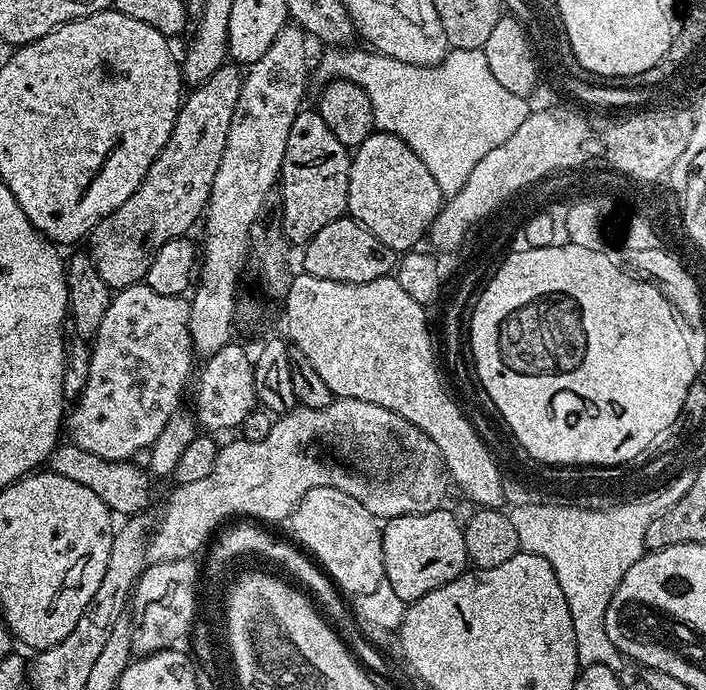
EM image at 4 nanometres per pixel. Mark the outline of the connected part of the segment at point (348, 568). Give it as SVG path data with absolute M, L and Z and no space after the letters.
M315 488L304 495L302 502L298 502L290 517L291 524L295 543L327 572L341 593L352 598L374 594L374 590L385 583L382 558L384 530L378 517L370 514L358 498L340 488Z

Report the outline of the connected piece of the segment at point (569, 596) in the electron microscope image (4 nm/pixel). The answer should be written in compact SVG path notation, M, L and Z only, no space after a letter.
M632 498L625 499L621 504L613 506L609 512L603 512L600 508L575 508L572 504L520 504L516 509L508 512L510 522L514 522L514 530L518 534L518 542L521 549L533 552L546 562L554 570L554 578L558 578L558 586L562 586L562 594L566 594L566 606L570 606L570 618L574 622L574 642L576 653L581 665L597 664L598 666L610 666L610 670L619 673L626 658L621 652L610 650L604 615L606 606L626 570L638 562L645 554L646 526L658 514L662 514L670 508L670 500L660 500L660 504L640 504L642 512L638 514L638 506L632 508Z

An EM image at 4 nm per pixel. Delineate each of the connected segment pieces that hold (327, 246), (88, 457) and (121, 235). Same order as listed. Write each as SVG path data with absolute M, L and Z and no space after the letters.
M345 214L334 222L326 222L314 238L303 245L304 268L307 275L314 278L326 278L334 282L346 282L347 284L361 284L362 282L374 282L383 276L392 276L398 263L397 253L390 246L378 242L366 226L362 226L351 216Z
M66 442L57 445L48 459L49 471L58 473L63 477L71 478L74 482L79 482L82 486L87 486L94 494L98 494L109 509L115 515L124 514L126 518L139 515L150 502L152 488L151 475L147 469L135 465L133 461L108 460L91 454L88 450L82 450L76 444Z
M226 62L217 72L210 74L206 82L195 85L192 92L183 97L178 118L174 122L174 130L166 142L166 146L154 158L150 170L146 170L144 181L87 237L86 244L102 282L106 282L113 290L128 288L131 284L139 284L144 279L146 270L150 270L150 262L154 262L154 254L166 246L175 236L188 236L192 223L203 217L210 198L210 190L214 186L214 174L218 174L218 162L222 162L222 150L226 150L226 134L230 134L230 122L234 118L234 106L238 106L238 94L242 90L244 78L241 69L235 63Z

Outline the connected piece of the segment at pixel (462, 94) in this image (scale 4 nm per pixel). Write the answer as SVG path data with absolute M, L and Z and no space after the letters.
M332 46L327 49L328 53L320 60L323 79L325 81L349 80L362 86L362 90L366 90L366 95L370 97L370 106L374 106L376 128L381 132L392 132L398 138L402 138L402 142L406 142L406 146L410 146L410 150L414 150L414 154L422 158L423 165L426 166L426 170L430 170L434 182L438 182L438 190L446 198L458 194L466 178L470 178L470 170L474 170L474 166L478 166L478 162L490 150L494 150L494 146L510 138L510 134L514 134L514 130L518 130L518 126L522 126L522 122L528 117L530 104L521 96L516 100L520 108L512 112L512 120L492 120L492 124L488 124L488 120L476 120L476 92L504 92L505 90L504 87L498 86L493 72L490 71L483 48L474 50L452 48L440 64L426 66L402 62L364 46L354 47Z

